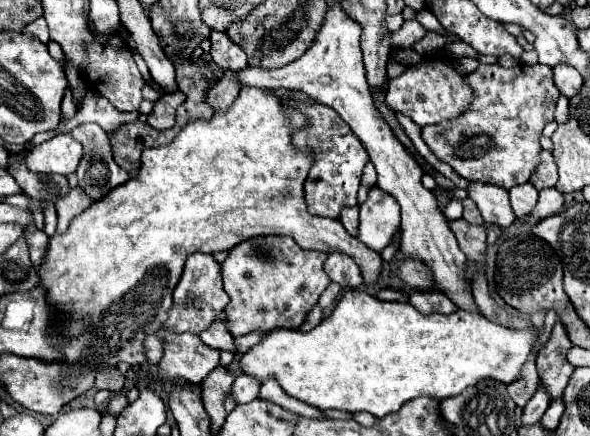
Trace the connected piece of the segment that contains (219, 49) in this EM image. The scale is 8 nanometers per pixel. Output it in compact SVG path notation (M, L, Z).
M211 31L211 57L213 61L223 69L243 69L247 65L245 51L231 41L231 37L225 31Z

